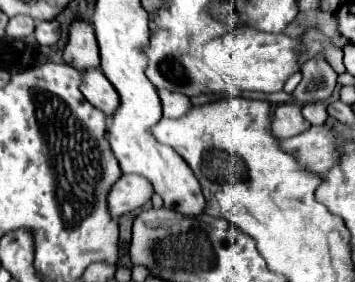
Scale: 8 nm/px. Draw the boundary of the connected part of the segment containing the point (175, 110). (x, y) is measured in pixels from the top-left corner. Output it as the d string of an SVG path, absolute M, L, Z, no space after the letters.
M158 90L158 94L162 100L162 108L164 108L166 118L180 118L192 108L190 98L184 94L176 94L170 90Z

